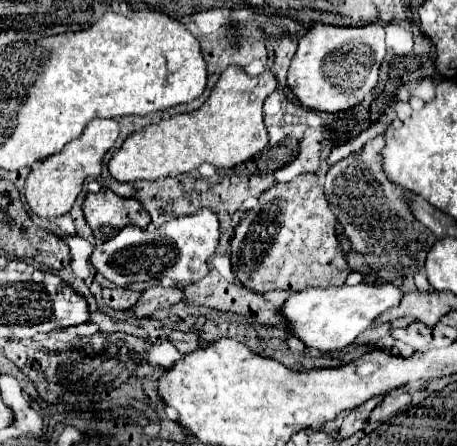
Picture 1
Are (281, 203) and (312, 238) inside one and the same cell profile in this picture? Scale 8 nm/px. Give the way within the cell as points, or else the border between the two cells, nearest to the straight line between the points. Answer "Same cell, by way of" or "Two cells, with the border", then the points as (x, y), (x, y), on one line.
Same cell, by way of (294, 217), (314, 231)

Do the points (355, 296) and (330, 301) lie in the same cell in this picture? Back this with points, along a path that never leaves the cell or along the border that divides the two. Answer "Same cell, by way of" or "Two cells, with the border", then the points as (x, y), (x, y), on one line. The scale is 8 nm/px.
Same cell, by way of (343, 296)

